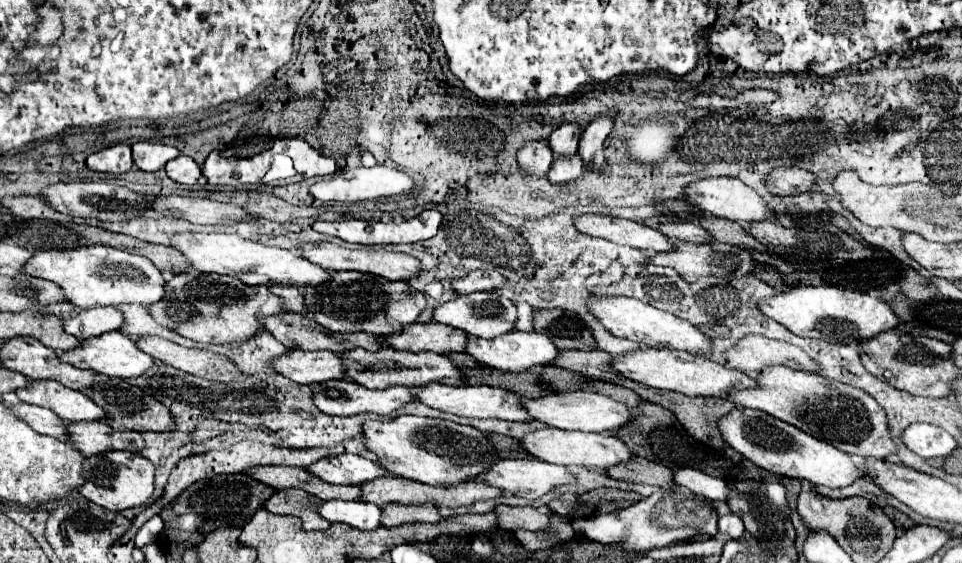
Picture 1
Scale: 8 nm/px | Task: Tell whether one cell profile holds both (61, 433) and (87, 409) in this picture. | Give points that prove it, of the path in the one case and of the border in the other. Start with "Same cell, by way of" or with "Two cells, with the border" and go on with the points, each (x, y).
Two cells, with the border (23, 402), (37, 405), (38, 407), (45, 407), (59, 415), (69, 424)

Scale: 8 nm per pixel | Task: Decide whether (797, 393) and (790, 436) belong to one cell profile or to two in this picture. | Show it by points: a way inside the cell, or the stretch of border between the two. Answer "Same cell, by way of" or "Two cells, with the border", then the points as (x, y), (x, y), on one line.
Two cells, with the border (745, 408), (764, 411), (764, 413), (794, 425), (794, 427), (809, 433), (812, 437), (821, 439), (826, 443), (831, 443), (834, 447), (843, 451)

